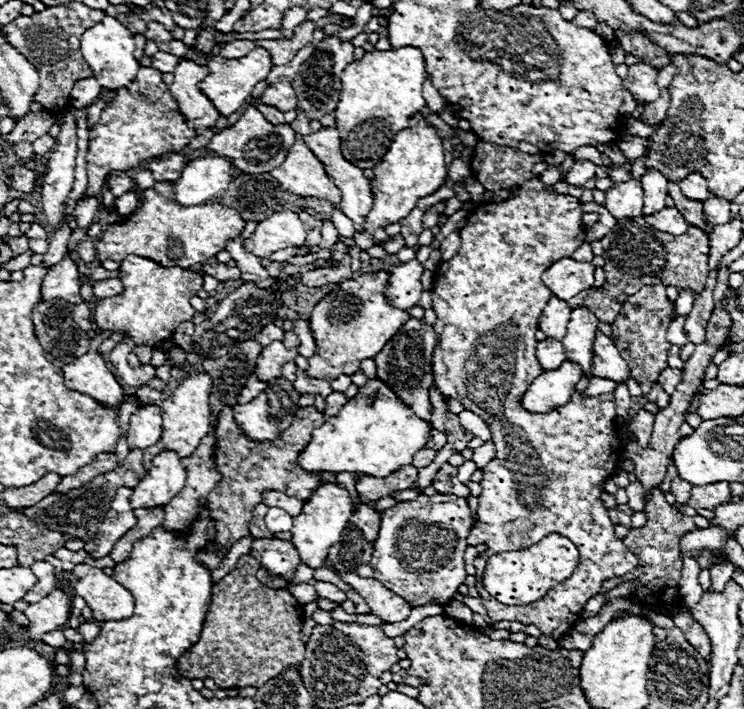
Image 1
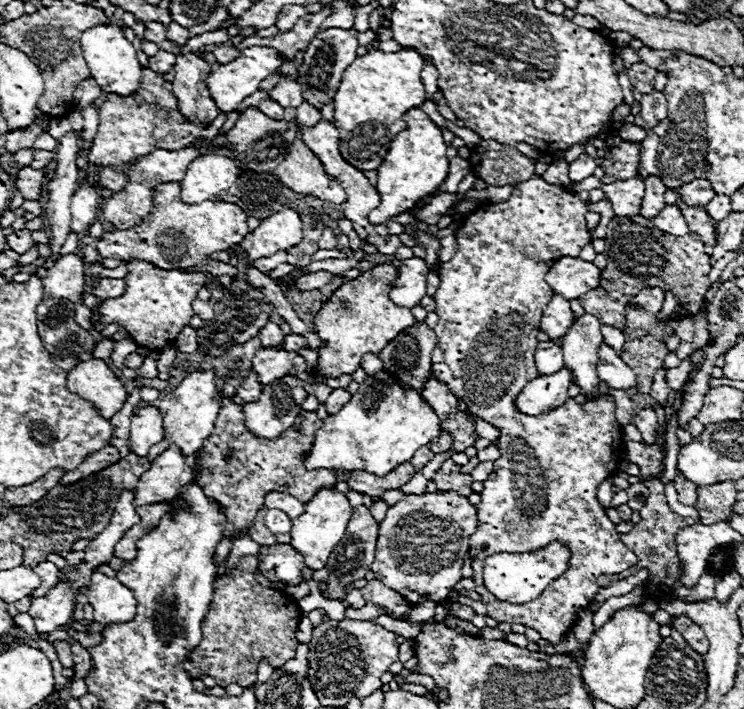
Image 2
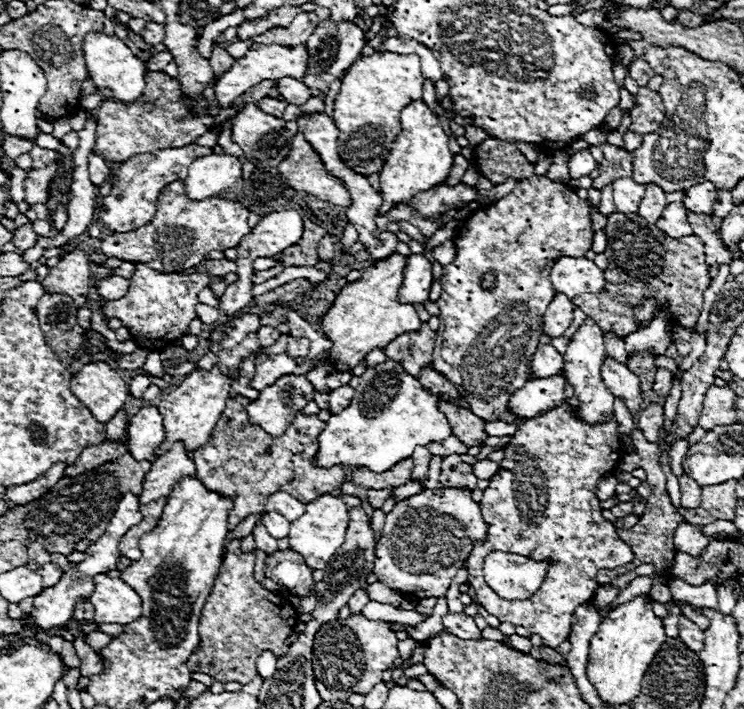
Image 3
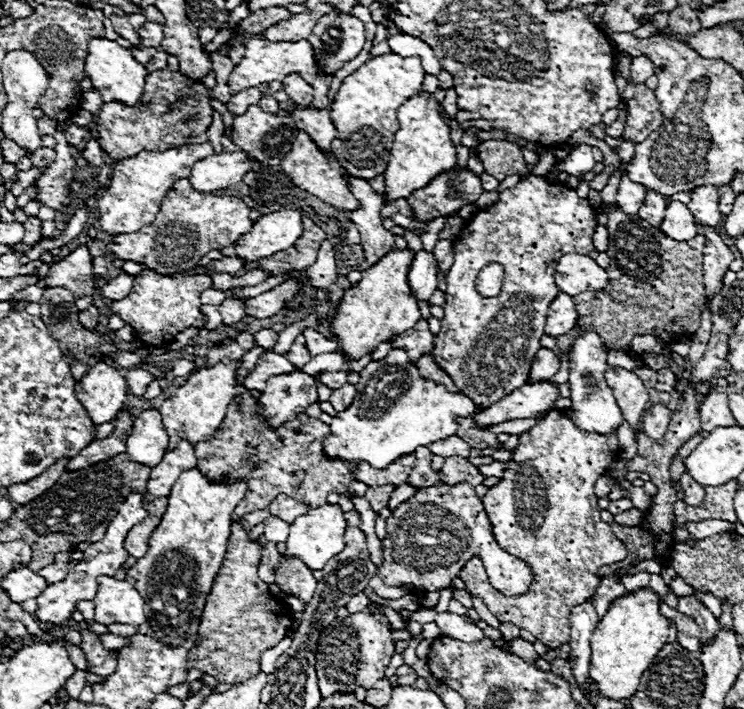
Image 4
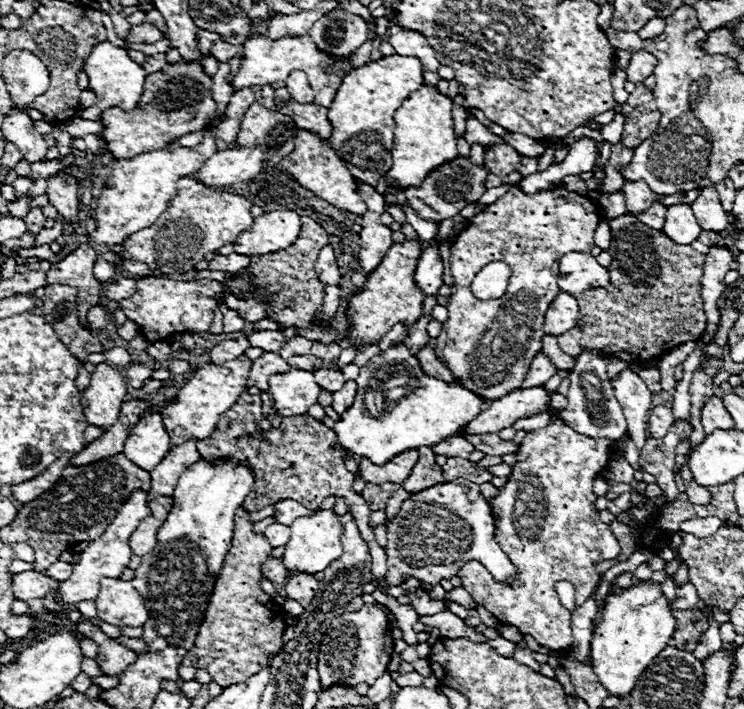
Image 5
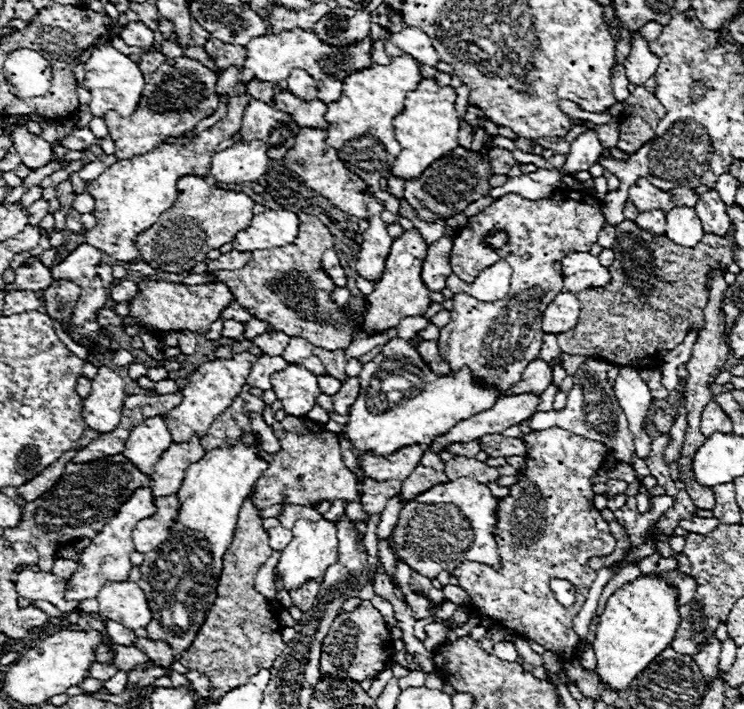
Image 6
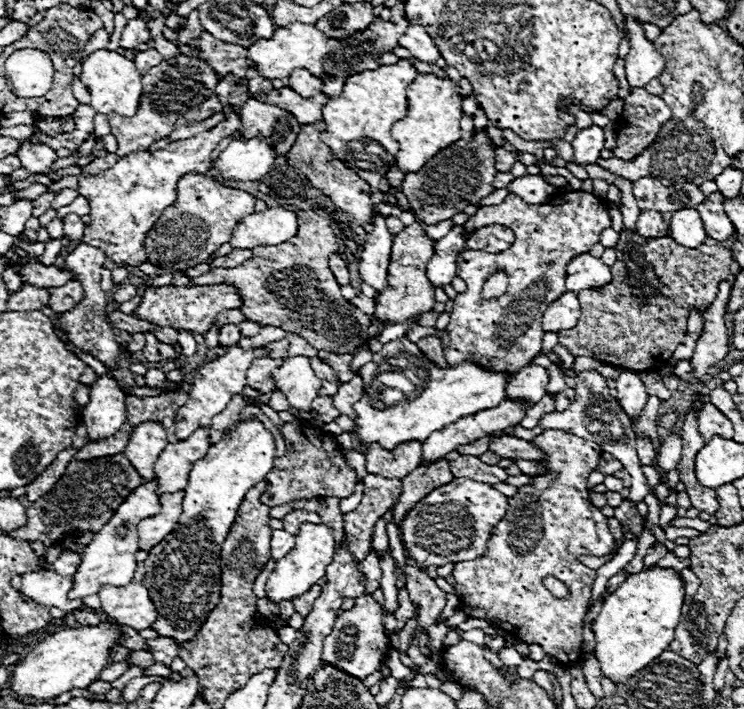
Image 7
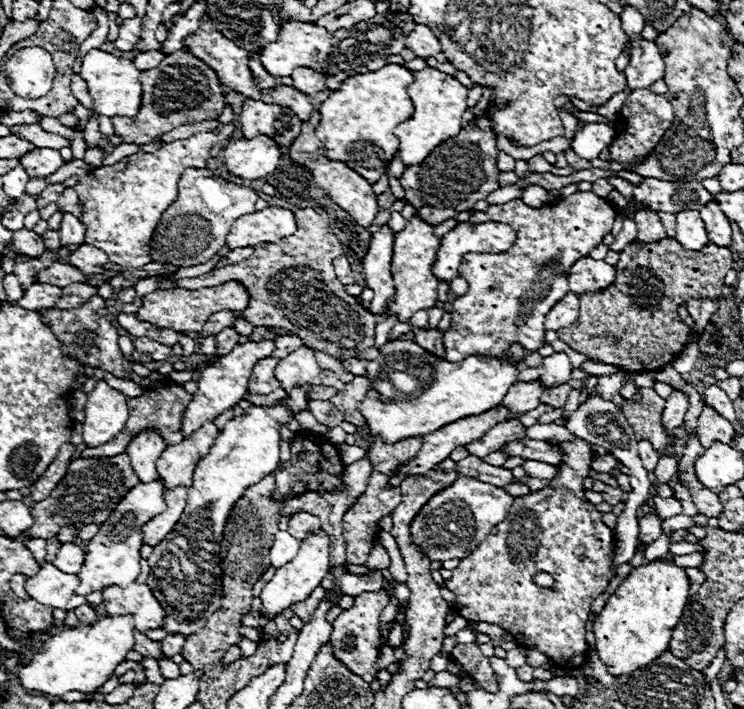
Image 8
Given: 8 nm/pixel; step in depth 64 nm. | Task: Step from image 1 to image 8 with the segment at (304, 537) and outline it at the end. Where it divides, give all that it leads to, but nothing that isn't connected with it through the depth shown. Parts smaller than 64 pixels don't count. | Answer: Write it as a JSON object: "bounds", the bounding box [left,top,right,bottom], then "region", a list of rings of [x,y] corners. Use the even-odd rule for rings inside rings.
{"bounds":[260,530,330,618],"region":[[[318,530],[300,542],[300,550],[294,556],[294,560],[290,560],[282,568],[276,568],[276,574],[272,576],[272,580],[262,590],[260,614],[264,614],[266,618],[276,618],[276,614],[282,612],[286,606],[292,606],[294,602],[306,600],[306,596],[328,574],[328,568],[330,568],[330,536],[324,530]]]}

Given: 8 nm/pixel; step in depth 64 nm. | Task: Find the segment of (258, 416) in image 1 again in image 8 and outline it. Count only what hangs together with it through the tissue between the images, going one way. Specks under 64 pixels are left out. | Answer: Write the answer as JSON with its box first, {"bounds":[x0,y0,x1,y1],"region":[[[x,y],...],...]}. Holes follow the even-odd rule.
{"bounds":[274,346,322,394],"region":[[[302,346],[290,356],[282,358],[278,366],[274,368],[276,380],[280,380],[280,386],[290,394],[294,386],[322,386],[320,380],[320,366],[312,354],[312,348]]]}

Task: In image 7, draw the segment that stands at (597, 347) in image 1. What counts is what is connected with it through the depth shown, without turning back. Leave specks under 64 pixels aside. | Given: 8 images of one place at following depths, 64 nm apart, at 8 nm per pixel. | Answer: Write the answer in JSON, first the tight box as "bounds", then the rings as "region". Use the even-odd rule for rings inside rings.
{"bounds":[616,368,654,466],"region":[[[626,368],[620,370],[620,376],[616,380],[616,398],[624,408],[624,412],[632,418],[632,422],[636,422],[636,418],[644,410],[644,404],[648,402],[648,392],[638,372]],[[638,436],[636,438],[636,448],[638,448],[638,458],[642,464],[650,466],[652,464],[652,458],[654,458],[654,442],[650,438],[644,438],[644,436]]]}

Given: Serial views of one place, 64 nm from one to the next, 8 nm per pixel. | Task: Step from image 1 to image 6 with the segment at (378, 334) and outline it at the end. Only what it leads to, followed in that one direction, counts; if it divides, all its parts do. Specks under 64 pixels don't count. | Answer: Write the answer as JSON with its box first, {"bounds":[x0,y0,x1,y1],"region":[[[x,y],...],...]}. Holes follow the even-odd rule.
{"bounds":[360,228,430,336],"region":[[[416,228],[404,232],[400,238],[396,238],[392,242],[384,272],[382,272],[380,280],[374,284],[374,292],[370,296],[366,296],[370,306],[362,312],[362,318],[360,318],[362,330],[366,334],[372,336],[376,332],[386,332],[386,330],[394,328],[402,318],[422,316],[428,310],[430,290],[424,286],[424,282],[420,278],[422,262],[426,258],[426,248],[428,248],[428,244],[422,240],[422,236],[418,236]]]}

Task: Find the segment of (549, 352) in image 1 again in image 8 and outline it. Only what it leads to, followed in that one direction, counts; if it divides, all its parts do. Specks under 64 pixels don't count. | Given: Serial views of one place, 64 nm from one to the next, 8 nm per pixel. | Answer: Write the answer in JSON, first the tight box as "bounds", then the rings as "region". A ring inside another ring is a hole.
{"bounds":[502,380,544,418],"region":[[[540,380],[518,382],[518,384],[512,384],[512,388],[508,390],[508,396],[504,396],[502,404],[508,406],[512,410],[512,414],[518,418],[524,412],[528,412],[540,404],[542,392],[544,392],[544,384]]]}

